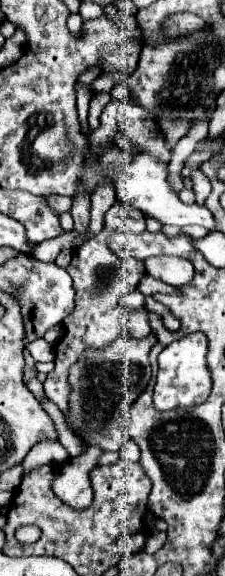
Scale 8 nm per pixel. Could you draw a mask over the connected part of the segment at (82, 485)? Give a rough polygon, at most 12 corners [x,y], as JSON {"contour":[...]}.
{"contour":[[100,448],[54,472],[52,490],[64,504],[84,510],[92,504],[88,472]]}

